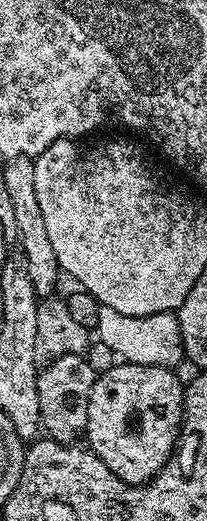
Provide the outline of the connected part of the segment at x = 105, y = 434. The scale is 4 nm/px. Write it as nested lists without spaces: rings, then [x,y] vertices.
[[[115,363],[112,369],[107,369],[96,376],[91,394],[89,395],[89,411],[87,412],[87,428],[85,430],[86,444],[91,452],[97,454],[101,459],[101,463],[105,463],[105,467],[109,467],[109,471],[113,471],[113,475],[117,475],[127,485],[146,485],[152,481],[162,470],[165,463],[169,460],[175,451],[175,443],[179,439],[179,429],[183,426],[183,390],[184,382],[179,382],[179,377],[175,374],[174,368],[165,365],[129,365],[126,363]]]

